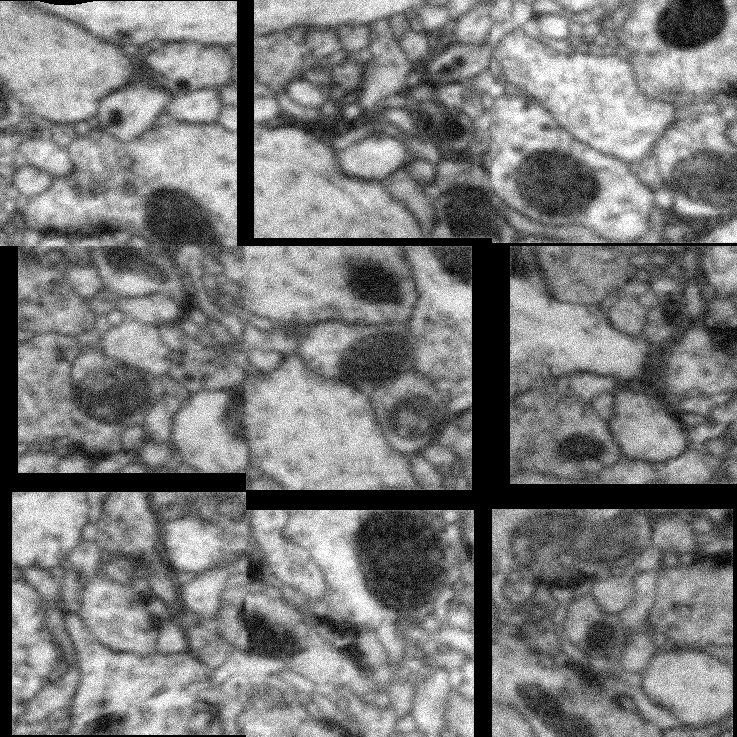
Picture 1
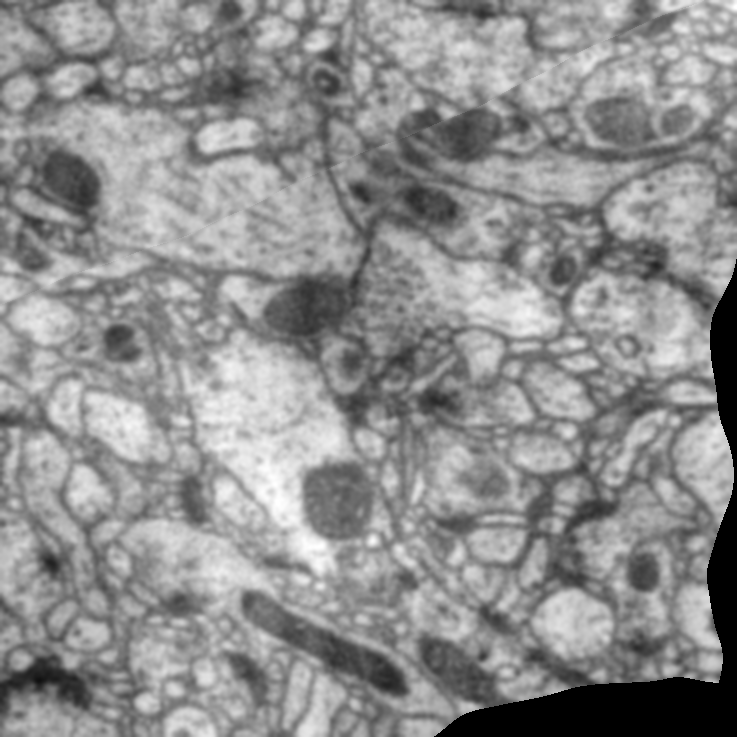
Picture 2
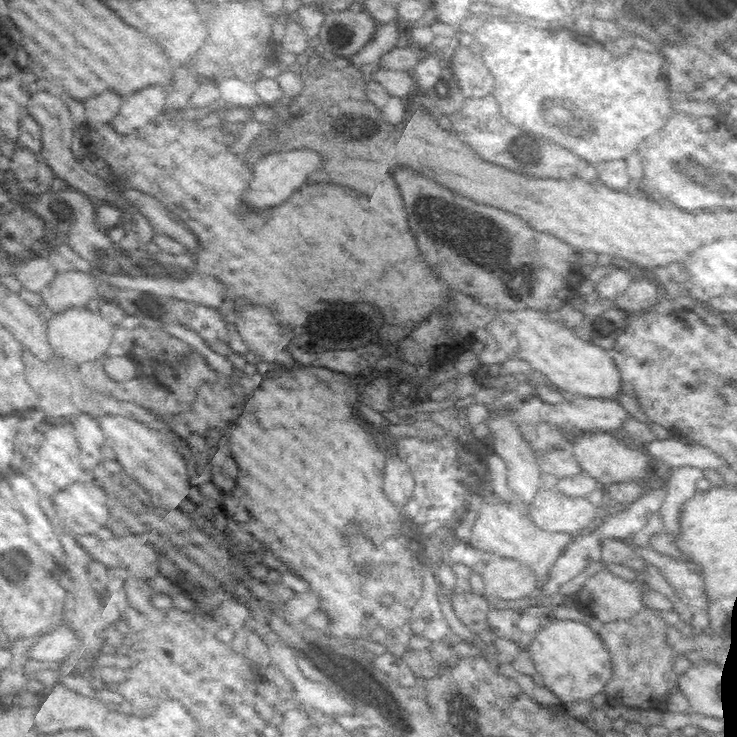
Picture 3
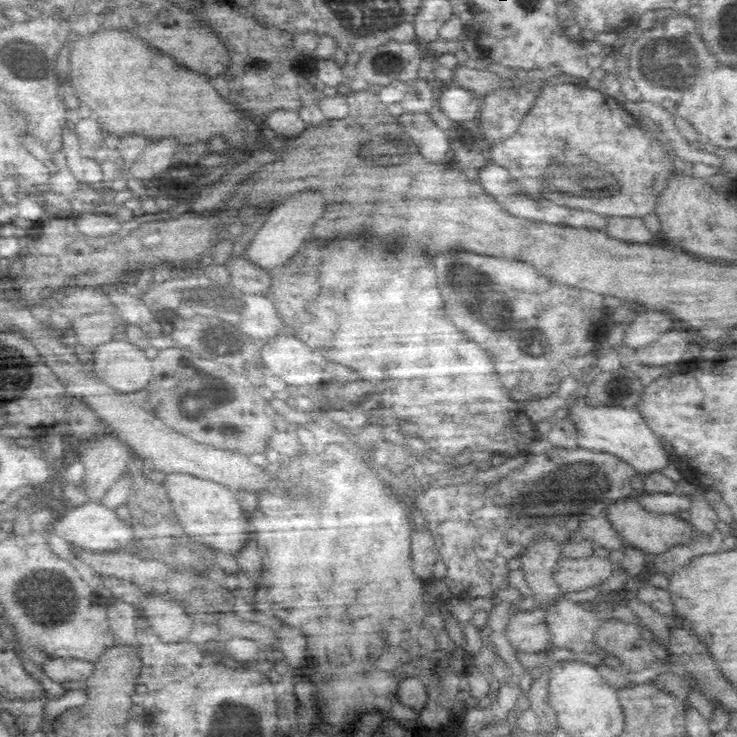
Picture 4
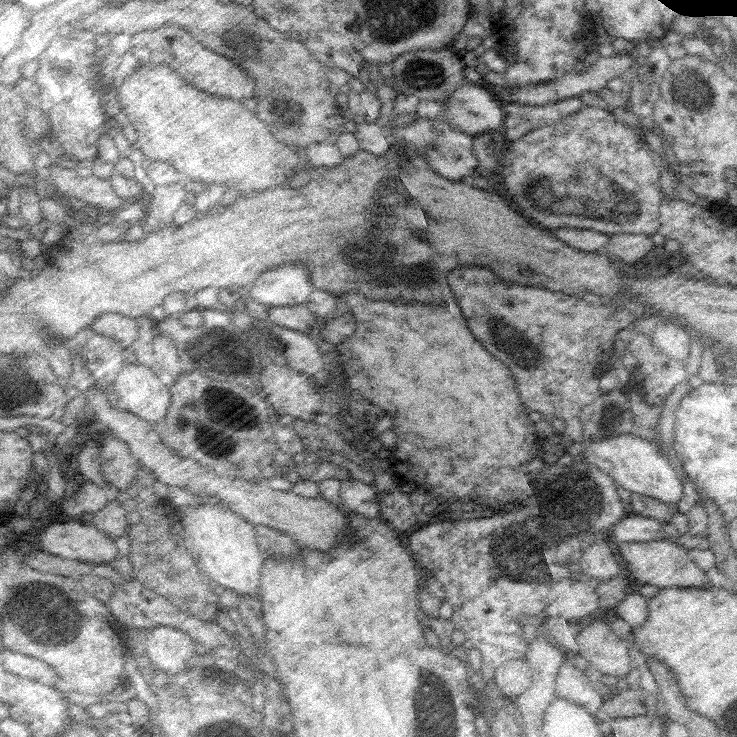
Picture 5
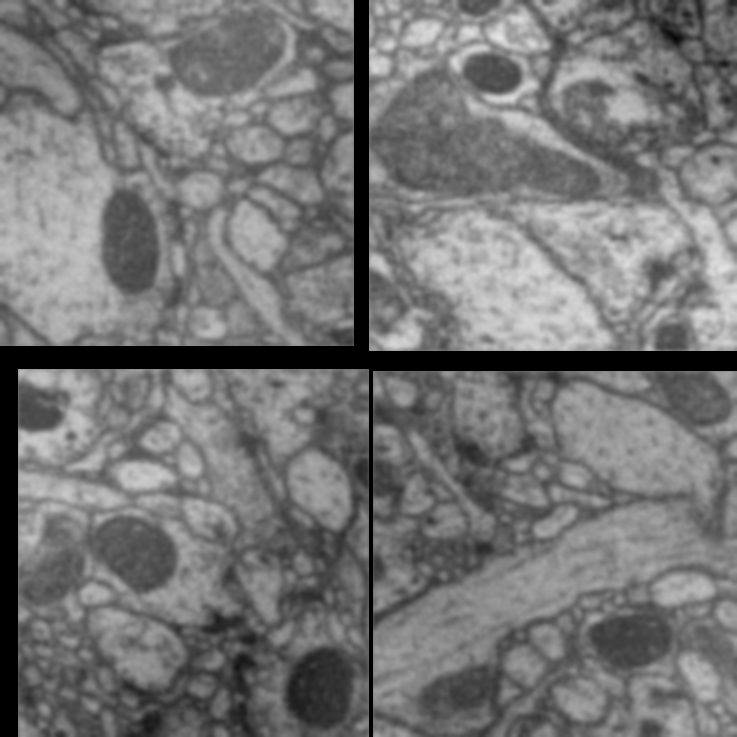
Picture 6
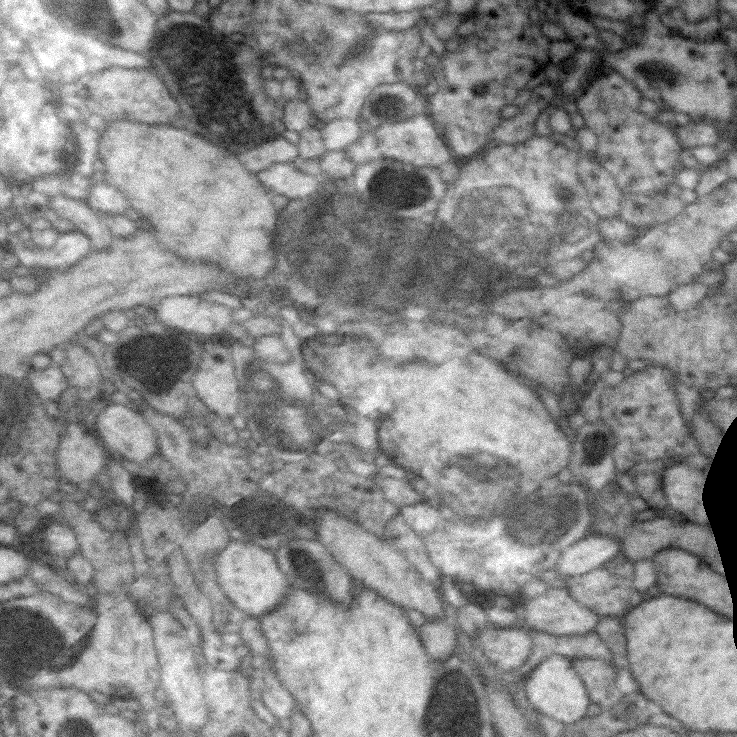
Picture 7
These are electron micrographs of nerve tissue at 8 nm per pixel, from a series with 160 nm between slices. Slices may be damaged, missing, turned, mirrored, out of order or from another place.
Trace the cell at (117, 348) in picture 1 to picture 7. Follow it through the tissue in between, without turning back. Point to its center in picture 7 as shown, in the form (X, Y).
(126, 432)

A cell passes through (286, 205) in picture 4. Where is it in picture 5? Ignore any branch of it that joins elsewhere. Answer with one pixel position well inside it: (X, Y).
(288, 285)

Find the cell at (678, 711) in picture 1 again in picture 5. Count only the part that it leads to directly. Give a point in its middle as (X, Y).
(571, 736)

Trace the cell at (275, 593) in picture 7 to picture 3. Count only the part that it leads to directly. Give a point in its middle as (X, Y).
(153, 461)

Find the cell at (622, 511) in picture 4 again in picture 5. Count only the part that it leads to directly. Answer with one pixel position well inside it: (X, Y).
(666, 565)

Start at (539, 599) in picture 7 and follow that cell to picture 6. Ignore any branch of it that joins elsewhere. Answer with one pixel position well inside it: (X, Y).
(256, 146)

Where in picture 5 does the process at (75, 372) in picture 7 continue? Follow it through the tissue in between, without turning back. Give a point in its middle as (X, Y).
(123, 331)

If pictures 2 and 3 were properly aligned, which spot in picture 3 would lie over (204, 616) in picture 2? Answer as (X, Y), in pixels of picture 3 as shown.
(210, 609)

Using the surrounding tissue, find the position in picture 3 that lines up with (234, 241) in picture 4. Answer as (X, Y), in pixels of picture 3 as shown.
(195, 220)

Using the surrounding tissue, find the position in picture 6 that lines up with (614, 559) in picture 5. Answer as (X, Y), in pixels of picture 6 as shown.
(309, 93)

